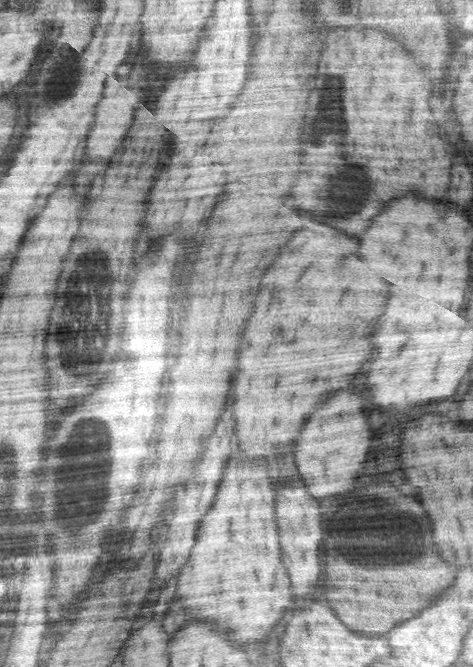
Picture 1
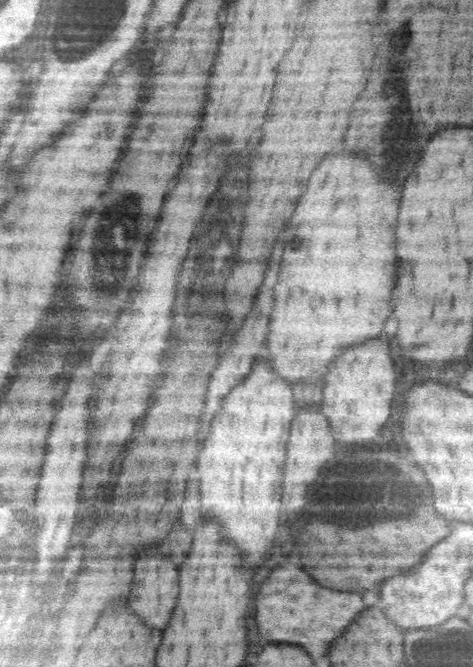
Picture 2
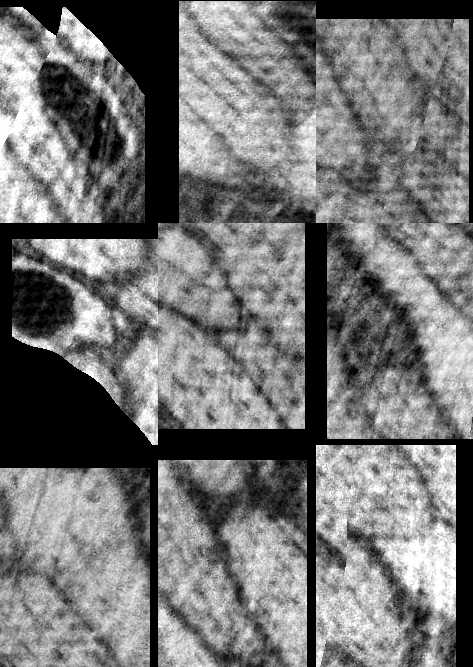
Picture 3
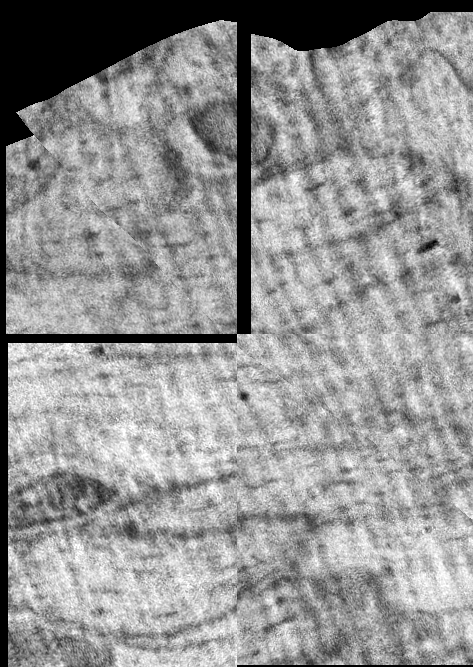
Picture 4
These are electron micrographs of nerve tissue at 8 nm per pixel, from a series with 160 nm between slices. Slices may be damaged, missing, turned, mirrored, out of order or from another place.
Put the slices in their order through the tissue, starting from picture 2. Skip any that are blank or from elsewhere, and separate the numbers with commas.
2, 1, 3, 4

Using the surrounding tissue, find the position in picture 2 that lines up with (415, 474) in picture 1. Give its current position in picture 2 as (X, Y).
(433, 446)

